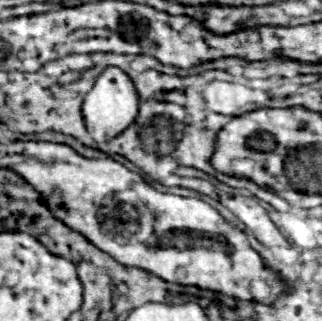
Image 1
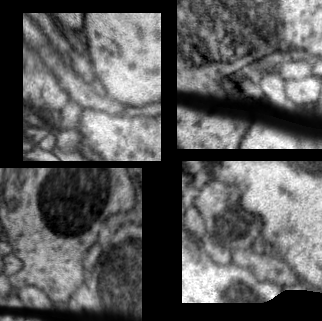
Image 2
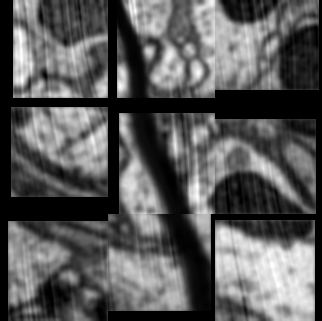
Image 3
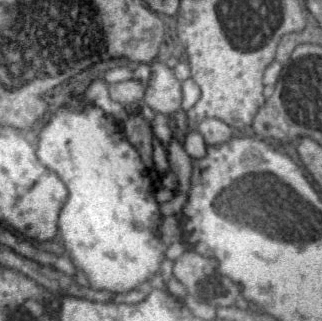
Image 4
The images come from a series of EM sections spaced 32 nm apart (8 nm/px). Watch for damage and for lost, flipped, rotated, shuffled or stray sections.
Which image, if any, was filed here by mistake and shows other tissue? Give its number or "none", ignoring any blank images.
1

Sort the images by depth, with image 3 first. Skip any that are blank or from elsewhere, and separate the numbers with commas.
3, 4, 2

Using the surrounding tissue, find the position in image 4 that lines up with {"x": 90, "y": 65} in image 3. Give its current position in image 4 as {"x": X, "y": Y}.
{"x": 37, "y": 111}

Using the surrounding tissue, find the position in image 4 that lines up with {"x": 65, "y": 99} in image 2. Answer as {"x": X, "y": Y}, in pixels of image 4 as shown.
{"x": 48, "y": 294}

